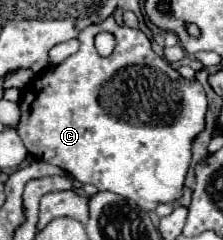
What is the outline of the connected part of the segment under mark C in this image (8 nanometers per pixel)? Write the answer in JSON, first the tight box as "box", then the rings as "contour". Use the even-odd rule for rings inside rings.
{"box":[17,17,207,211],"contour":[[[107,17],[99,25],[85,27],[79,33],[79,41],[81,41],[81,49],[75,55],[67,57],[61,65],[57,65],[55,71],[45,71],[45,73],[35,75],[35,79],[21,93],[21,119],[19,119],[19,125],[17,125],[17,133],[23,139],[27,151],[35,159],[39,159],[39,161],[45,161],[45,163],[61,167],[63,171],[69,171],[81,183],[93,183],[99,191],[107,189],[107,191],[119,193],[119,195],[135,201],[145,211],[151,211],[159,203],[175,203],[175,201],[179,201],[181,195],[183,195],[183,181],[185,181],[185,175],[187,175],[187,169],[189,169],[189,163],[191,163],[191,145],[193,145],[193,139],[205,129],[207,97],[205,97],[205,91],[203,91],[201,83],[183,79],[169,65],[167,59],[159,57],[151,49],[151,43],[149,43],[149,39],[145,37],[145,33],[141,29],[131,29],[131,27],[125,27],[125,25],[117,25],[113,17]],[[101,31],[107,31],[107,33],[111,33],[115,37],[115,49],[113,49],[113,53],[109,57],[101,57],[97,53],[97,49],[95,49],[95,35],[101,33]]]}

